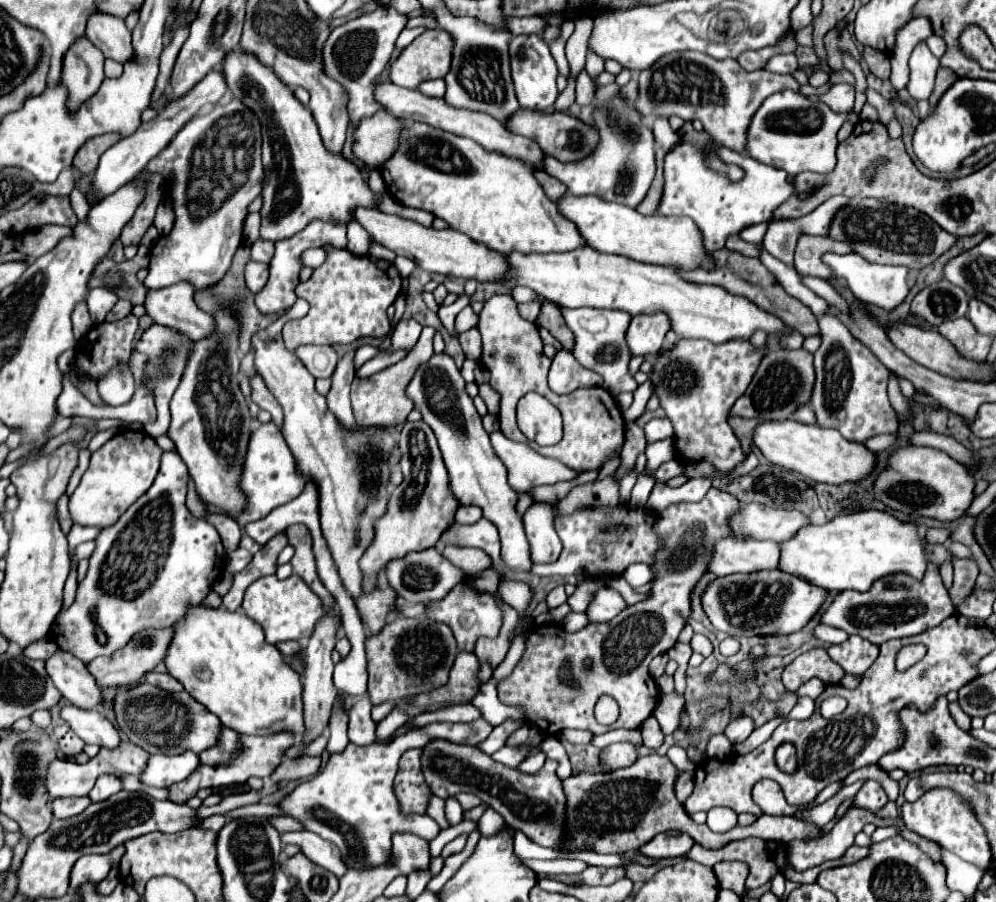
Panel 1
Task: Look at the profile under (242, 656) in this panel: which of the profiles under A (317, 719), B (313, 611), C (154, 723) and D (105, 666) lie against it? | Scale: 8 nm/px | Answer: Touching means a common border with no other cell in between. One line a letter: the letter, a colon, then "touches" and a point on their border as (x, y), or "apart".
A: touches (302, 705)
B: touches (259, 626)
C: touches (204, 706)
D: touches (169, 643)

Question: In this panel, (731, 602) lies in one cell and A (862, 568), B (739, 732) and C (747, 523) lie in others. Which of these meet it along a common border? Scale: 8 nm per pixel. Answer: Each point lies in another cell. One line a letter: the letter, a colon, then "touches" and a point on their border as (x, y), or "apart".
A: touches (804, 578)
B: apart
C: apart

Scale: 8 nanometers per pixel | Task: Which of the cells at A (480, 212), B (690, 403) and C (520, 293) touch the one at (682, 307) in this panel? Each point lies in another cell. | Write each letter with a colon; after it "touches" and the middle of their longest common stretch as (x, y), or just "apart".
A: touches (546, 252)
B: touches (714, 342)
C: touches (533, 290)

